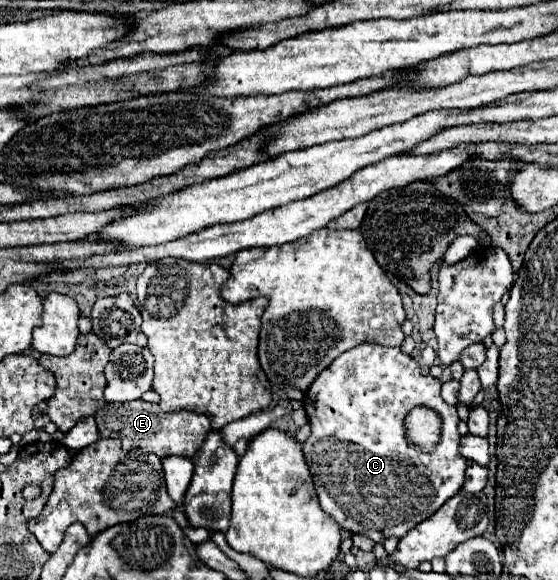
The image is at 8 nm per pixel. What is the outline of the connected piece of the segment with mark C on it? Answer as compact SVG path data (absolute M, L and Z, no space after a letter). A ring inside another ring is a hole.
M367 341L339 355L305 391L303 405L311 435L303 443L303 457L315 483L321 509L331 515L341 529L351 535L365 535L375 543L383 543L387 537L401 539L415 525L431 517L449 497L461 491L467 467L467 459L459 453L461 435L457 425L461 419L457 407L443 403L439 391L441 381L431 375L421 375L421 367L411 355L405 355L399 347ZM415 405L433 407L443 417L443 443L431 453L417 451L405 439L401 419Z

